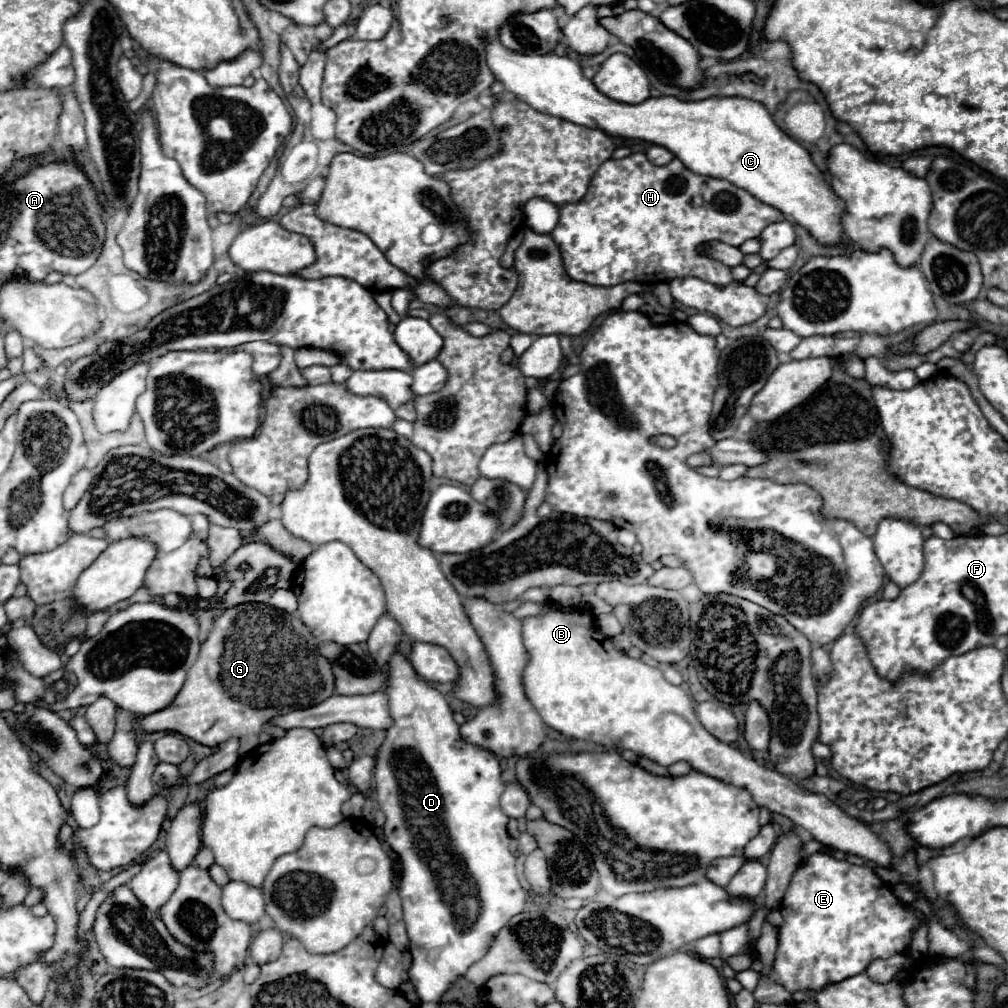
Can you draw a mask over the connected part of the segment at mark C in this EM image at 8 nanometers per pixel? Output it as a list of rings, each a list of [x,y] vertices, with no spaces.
[[[483,38],[485,54],[487,54],[487,66],[491,68],[493,76],[499,78],[499,82],[505,86],[507,92],[511,92],[515,98],[527,102],[539,112],[587,126],[587,128],[599,128],[609,136],[623,136],[623,138],[639,138],[647,140],[651,144],[659,144],[669,148],[689,170],[713,176],[721,180],[729,180],[731,184],[737,184],[739,188],[745,188],[753,196],[757,196],[761,202],[781,210],[787,218],[791,214],[793,222],[805,228],[821,246],[841,246],[843,244],[843,228],[841,228],[841,216],[845,212],[845,202],[831,190],[829,182],[825,180],[823,172],[813,164],[809,152],[797,144],[791,136],[787,136],[771,118],[767,108],[763,104],[757,104],[753,100],[741,100],[741,98],[713,98],[713,100],[699,100],[699,102],[685,102],[673,96],[659,96],[659,98],[647,98],[641,104],[621,104],[605,94],[601,94],[591,80],[587,80],[581,72],[581,66],[577,60],[571,60],[567,56],[559,56],[555,52],[547,54],[523,54],[517,50],[511,50],[503,46],[495,38]]]

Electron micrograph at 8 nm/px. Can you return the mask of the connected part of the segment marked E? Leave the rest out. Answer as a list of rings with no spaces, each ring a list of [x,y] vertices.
[[[823,852],[809,856],[795,872],[781,906],[781,914],[783,926],[779,930],[779,948],[771,978],[789,992],[807,988],[821,990],[825,984],[841,982],[849,976],[865,972],[875,958],[905,952],[911,942],[911,932],[919,924],[913,912],[895,898],[895,894],[885,882],[881,882],[871,866],[855,866]]]

